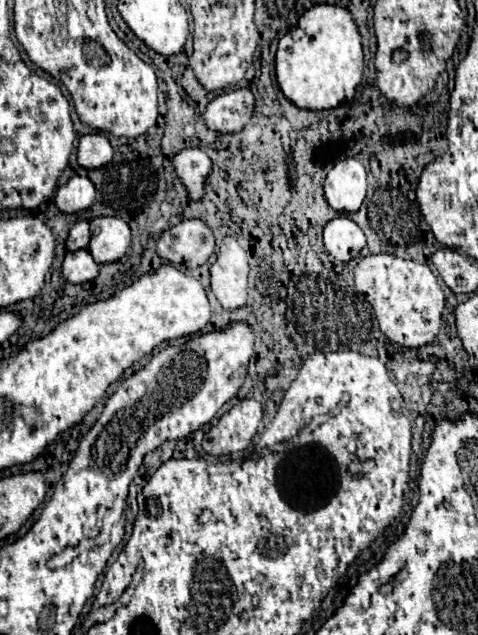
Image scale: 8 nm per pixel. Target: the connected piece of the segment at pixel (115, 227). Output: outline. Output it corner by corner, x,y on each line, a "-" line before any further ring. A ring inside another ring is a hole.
98,217
90,221
90,255
96,263
112,263
126,255
130,247
130,227
118,217

